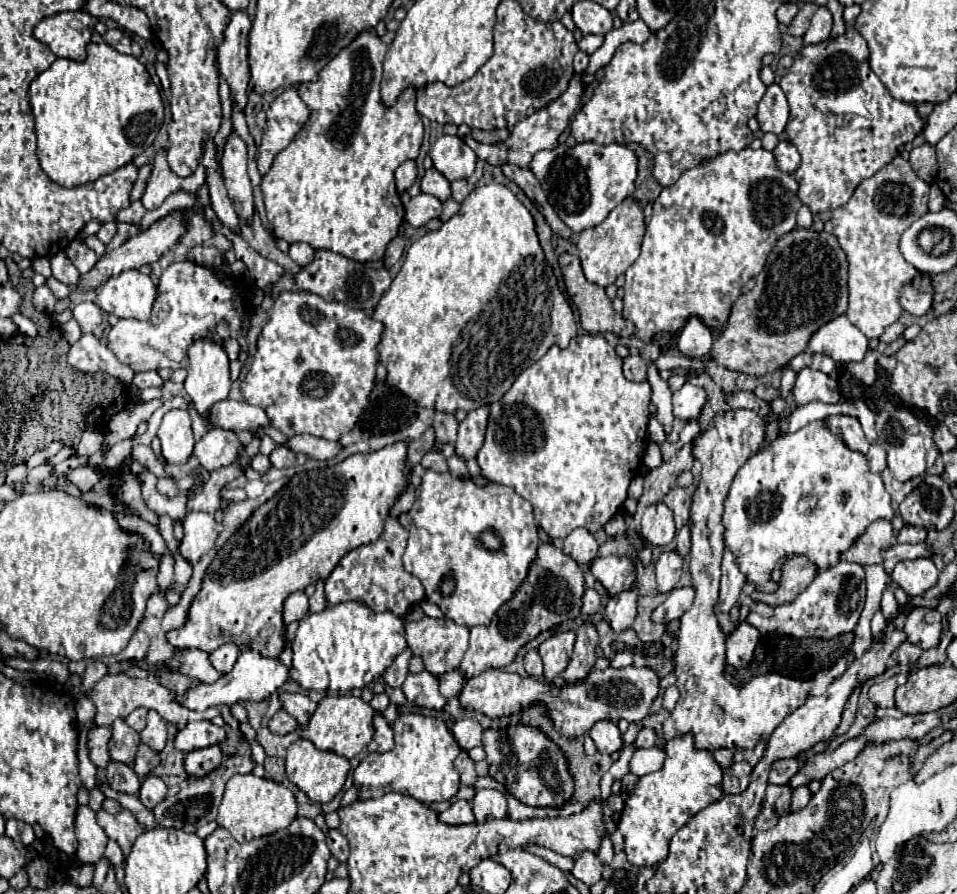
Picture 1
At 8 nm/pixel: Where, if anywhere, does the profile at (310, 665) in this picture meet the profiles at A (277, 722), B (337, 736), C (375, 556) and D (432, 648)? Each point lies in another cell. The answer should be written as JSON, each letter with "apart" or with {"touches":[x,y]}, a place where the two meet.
{"A":"apart","B":{"touches":[338,695]},"C":{"touches":[367,607]},"D":{"touches":[404,634]}}

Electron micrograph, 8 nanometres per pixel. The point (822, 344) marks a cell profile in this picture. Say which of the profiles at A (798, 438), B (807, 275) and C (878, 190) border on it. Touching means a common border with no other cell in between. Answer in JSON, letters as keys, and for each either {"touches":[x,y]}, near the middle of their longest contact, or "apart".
{"A":"apart","B":{"touches":[820,327]},"C":{"touches":[856,327]}}

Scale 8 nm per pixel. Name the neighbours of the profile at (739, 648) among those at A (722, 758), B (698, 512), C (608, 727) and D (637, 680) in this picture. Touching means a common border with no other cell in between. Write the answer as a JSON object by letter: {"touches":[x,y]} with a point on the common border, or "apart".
{"A":"apart","B":{"touches":[725,650]},"C":"apart","D":"apart"}

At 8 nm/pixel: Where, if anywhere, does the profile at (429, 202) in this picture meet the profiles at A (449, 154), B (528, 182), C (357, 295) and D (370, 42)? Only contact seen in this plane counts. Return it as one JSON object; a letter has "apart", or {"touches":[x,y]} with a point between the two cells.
{"A":"apart","B":"apart","C":"apart","D":{"touches":[404,214]}}

